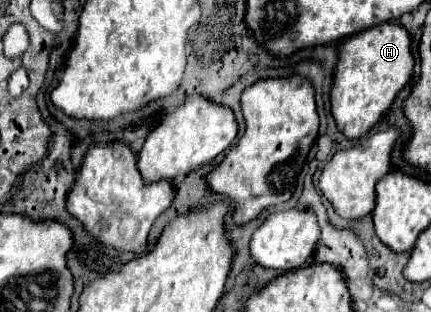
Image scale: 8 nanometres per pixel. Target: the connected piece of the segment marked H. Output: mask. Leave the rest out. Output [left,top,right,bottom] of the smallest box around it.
[331,23,413,139]

